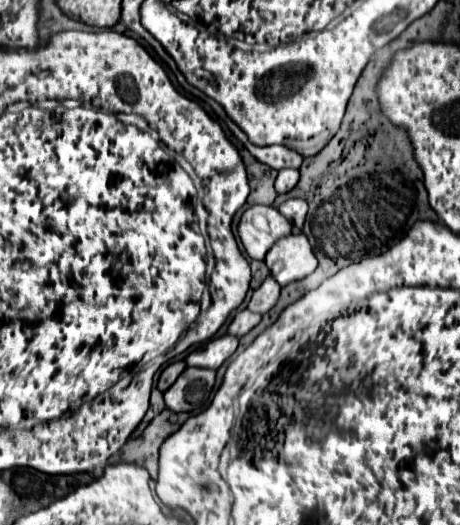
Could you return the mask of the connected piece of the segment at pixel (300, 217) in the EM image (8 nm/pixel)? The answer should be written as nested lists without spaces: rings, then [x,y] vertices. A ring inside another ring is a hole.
[[[290,198],[290,200],[286,200],[278,210],[280,210],[280,214],[282,214],[288,222],[292,222],[292,226],[302,228],[304,218],[306,218],[306,212],[308,212],[308,204],[306,204],[306,200],[302,200],[302,198]]]

